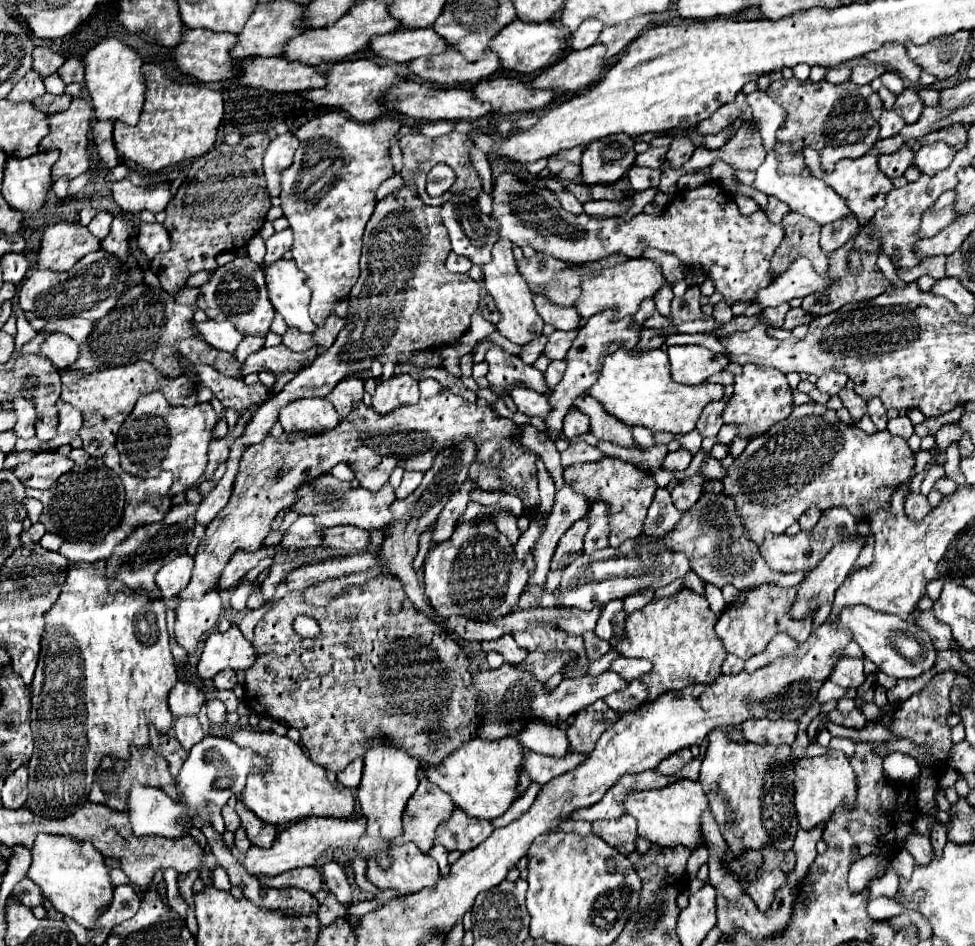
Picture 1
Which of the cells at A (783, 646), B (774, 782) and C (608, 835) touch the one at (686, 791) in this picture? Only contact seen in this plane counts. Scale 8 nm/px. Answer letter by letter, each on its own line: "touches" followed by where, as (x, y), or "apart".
A: apart
B: touches (705, 793)
C: touches (636, 822)

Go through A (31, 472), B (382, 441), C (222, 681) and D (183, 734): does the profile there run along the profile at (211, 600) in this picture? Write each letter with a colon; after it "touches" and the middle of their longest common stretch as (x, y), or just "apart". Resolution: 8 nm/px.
A: apart
B: touches (200, 597)
C: apart
D: apart

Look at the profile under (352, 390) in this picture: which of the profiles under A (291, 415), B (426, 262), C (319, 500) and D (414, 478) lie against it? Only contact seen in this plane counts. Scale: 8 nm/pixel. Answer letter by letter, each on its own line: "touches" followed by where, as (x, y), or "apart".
A: touches (333, 406)
B: touches (341, 381)
C: apart
D: apart

